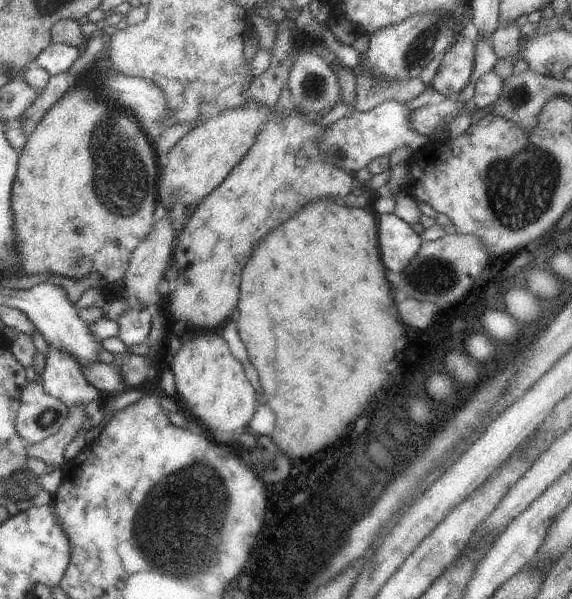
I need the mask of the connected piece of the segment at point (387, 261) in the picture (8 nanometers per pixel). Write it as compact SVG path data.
M394 213L379 215L376 218L379 259L385 269L401 273L423 241L408 223Z

